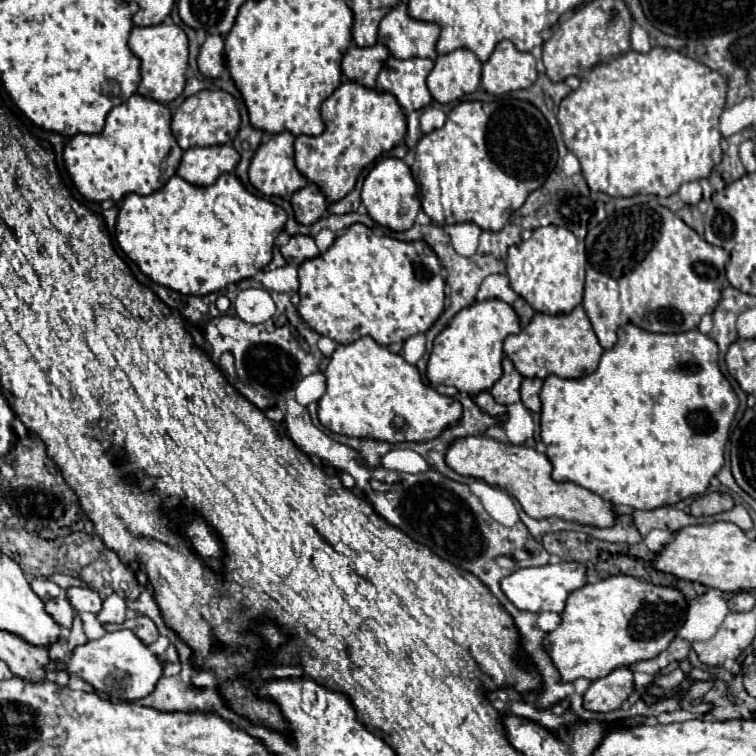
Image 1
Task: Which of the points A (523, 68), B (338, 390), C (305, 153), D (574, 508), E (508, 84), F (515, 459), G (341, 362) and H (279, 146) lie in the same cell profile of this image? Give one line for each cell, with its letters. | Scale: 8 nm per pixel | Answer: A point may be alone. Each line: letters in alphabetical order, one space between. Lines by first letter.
A E
B G
C
D F
H

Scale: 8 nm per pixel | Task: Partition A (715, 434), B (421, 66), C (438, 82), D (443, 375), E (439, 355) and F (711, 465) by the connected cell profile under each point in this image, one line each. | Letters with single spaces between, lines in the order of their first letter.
A F
B
C
D E

